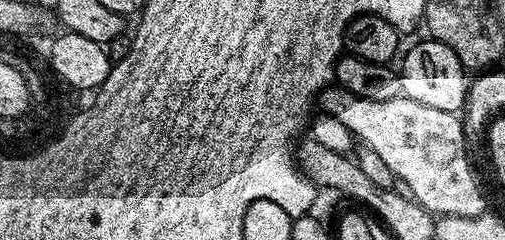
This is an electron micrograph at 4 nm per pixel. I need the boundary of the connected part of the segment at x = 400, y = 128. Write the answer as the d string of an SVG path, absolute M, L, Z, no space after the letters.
M331 86L323 88L318 94L317 107L325 115L340 118L344 126L359 141L362 140L367 149L375 151L380 160L392 170L396 179L403 179L413 189L415 200L423 204L432 214L438 216L480 216L487 211L486 200L478 189L478 180L470 169L471 157L466 151L466 139L462 133L462 121L453 112L436 110L432 106L424 106L424 102L416 102L405 94L394 96L391 100L373 100L357 96L347 90Z

